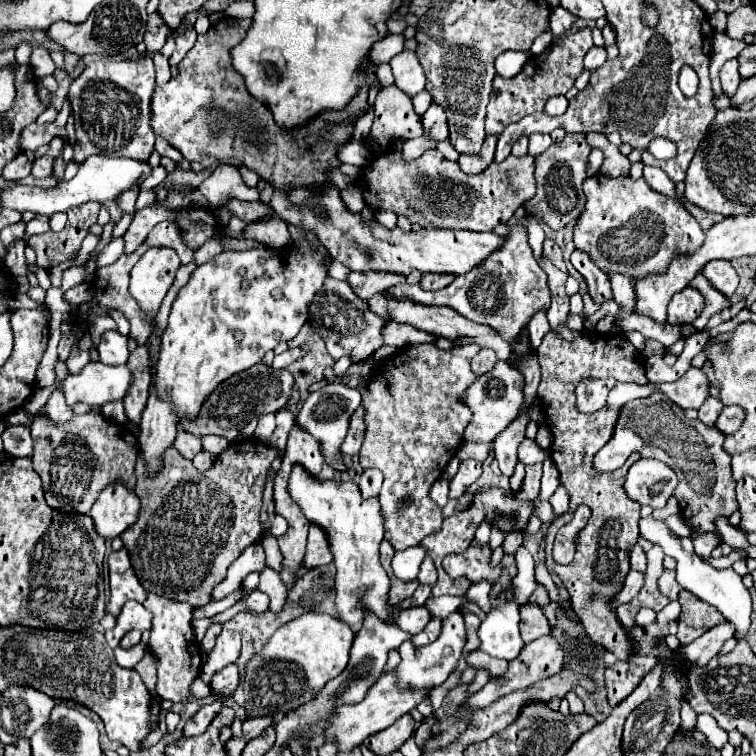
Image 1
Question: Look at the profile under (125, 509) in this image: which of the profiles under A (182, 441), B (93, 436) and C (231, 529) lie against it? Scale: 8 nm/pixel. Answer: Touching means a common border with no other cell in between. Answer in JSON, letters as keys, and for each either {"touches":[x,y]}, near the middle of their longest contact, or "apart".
{"A":"apart","B":{"touches":[105,488]},"C":{"touches":[138,512]}}

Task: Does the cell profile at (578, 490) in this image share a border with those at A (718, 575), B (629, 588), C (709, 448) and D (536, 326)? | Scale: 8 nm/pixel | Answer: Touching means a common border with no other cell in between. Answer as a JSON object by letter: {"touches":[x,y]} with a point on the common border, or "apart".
{"A":{"touches":[637,527]},"B":{"touches":[618,592]},"C":{"touches":[616,468]},"D":{"touches":[541,340]}}

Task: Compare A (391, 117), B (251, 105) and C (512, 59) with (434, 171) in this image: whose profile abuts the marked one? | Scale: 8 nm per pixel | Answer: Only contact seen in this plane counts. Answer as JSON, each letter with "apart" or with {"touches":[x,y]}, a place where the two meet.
{"A":{"touches":[390,148]},"B":{"touches":[457,229]},"C":"apart"}

